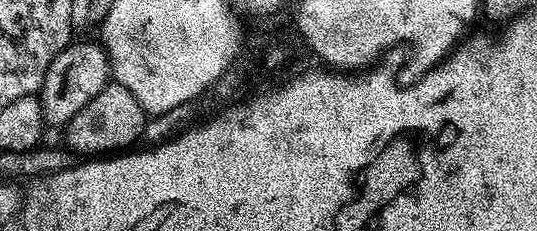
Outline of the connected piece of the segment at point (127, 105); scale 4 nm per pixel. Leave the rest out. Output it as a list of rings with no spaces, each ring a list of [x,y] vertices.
[[[107,83],[104,91],[84,107],[84,111],[76,111],[76,115],[65,126],[65,144],[75,154],[81,155],[110,155],[115,151],[126,151],[130,145],[142,136],[142,129],[146,125],[148,114],[136,103],[136,95],[117,83]]]

